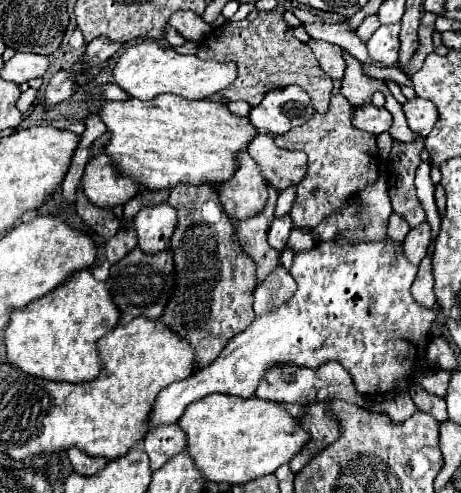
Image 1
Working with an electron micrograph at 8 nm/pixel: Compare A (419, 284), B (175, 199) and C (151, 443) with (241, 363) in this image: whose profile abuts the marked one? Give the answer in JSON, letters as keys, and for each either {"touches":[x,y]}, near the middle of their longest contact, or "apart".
{"A":{"touches":[413,294]},"B":{"touches":[226,345]},"C":{"touches":[164,425]}}

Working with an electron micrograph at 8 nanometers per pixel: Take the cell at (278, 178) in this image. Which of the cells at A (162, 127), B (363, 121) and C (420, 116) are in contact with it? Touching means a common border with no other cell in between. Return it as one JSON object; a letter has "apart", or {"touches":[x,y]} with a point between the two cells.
{"A":{"touches":[251,140]},"B":"apart","C":"apart"}

